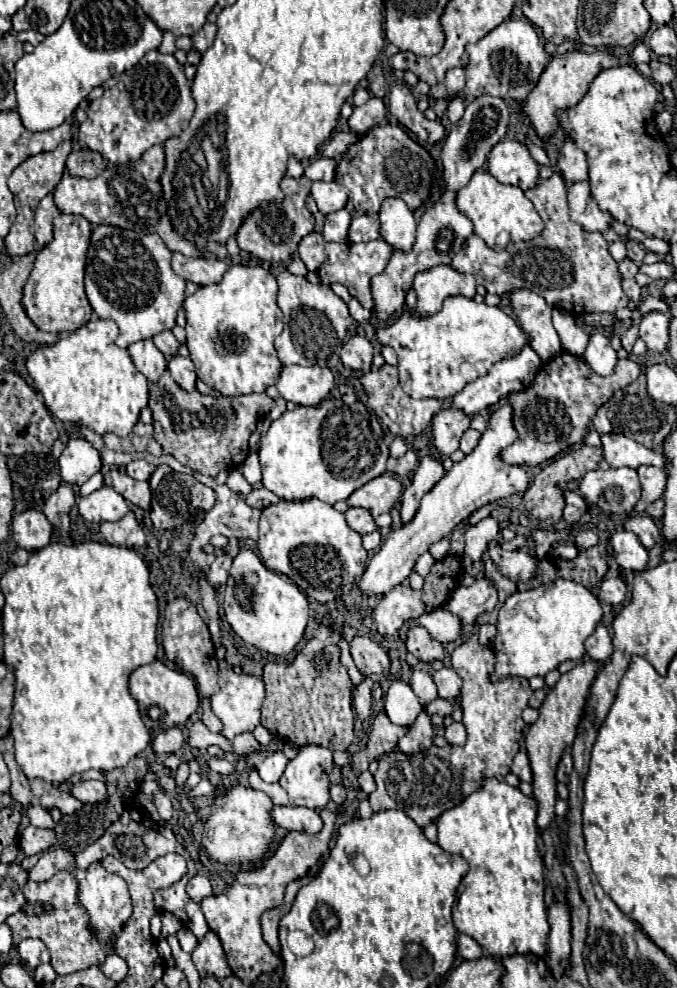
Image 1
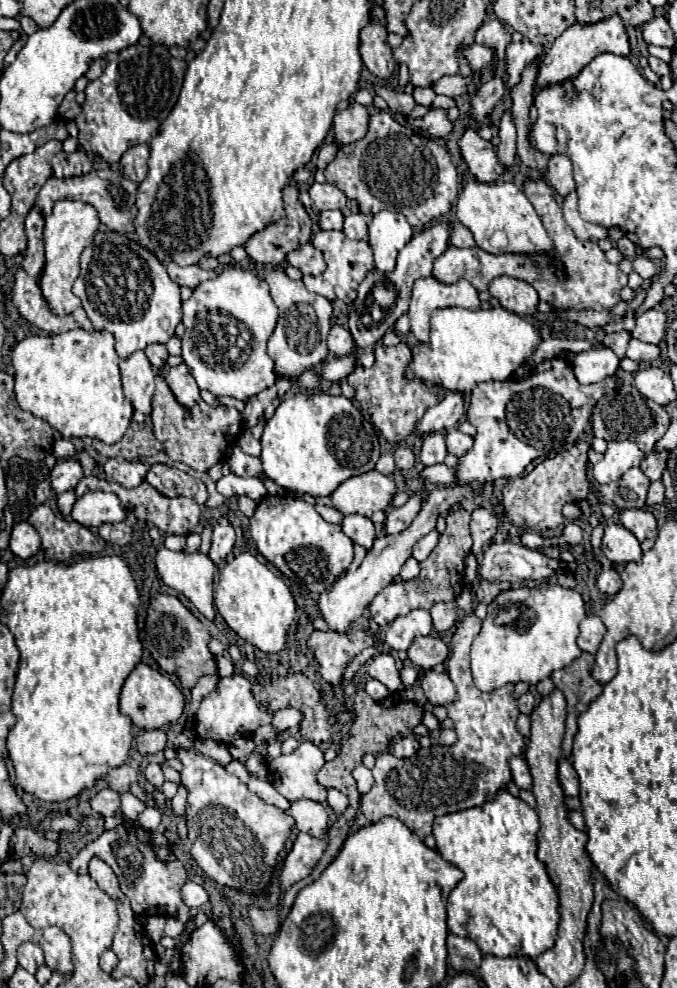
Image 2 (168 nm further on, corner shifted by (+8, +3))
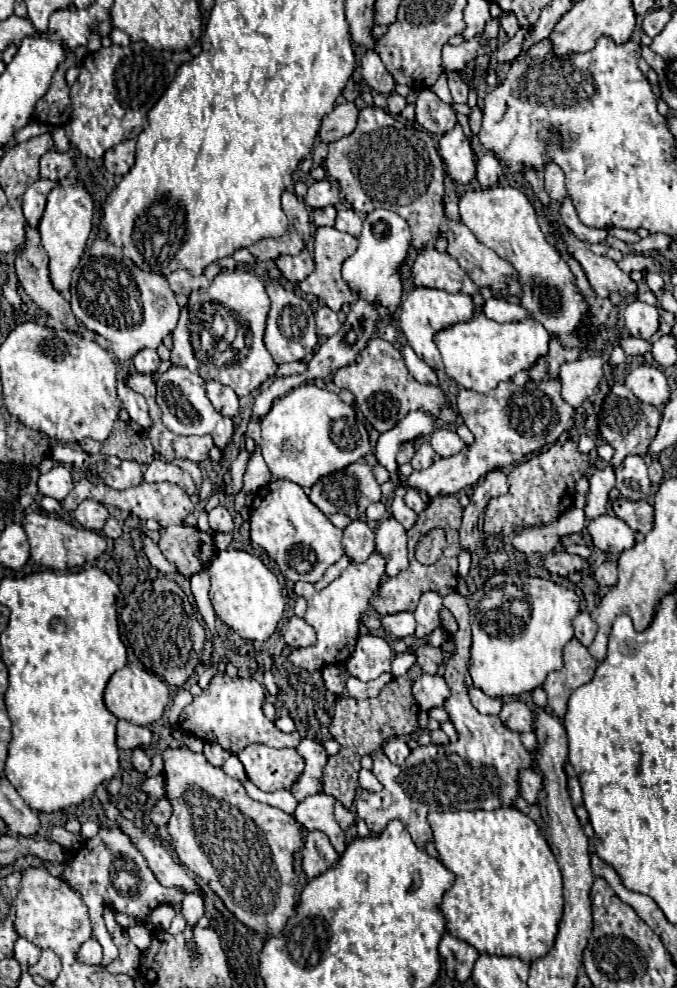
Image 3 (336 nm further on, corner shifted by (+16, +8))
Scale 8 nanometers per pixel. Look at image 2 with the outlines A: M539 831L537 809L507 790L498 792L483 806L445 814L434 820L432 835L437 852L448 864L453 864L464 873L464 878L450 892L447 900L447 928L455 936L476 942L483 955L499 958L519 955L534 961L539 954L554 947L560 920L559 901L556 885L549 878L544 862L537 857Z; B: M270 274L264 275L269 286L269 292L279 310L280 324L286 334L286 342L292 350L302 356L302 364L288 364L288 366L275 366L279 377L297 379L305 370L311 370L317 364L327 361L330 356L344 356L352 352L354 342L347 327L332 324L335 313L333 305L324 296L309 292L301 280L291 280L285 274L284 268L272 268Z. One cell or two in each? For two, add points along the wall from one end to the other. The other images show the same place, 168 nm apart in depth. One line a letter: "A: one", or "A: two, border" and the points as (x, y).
A: one
B: two, border (332, 324), (326, 337), (326, 345), (330, 355)

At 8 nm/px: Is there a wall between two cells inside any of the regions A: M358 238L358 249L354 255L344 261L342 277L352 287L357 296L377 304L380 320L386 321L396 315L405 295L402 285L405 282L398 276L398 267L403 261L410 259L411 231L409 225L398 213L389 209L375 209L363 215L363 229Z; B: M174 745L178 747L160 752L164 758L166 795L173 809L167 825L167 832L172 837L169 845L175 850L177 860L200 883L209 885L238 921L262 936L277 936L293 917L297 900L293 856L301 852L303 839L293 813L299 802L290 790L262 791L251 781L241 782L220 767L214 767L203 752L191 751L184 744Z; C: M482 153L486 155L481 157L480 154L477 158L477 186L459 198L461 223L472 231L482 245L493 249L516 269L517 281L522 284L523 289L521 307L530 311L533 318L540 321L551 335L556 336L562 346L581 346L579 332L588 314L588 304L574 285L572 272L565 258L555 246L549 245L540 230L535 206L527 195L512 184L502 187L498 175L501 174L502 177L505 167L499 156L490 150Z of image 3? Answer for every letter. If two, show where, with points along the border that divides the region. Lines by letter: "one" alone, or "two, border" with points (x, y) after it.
A: one
B: two, border (242, 782), (243, 789), (254, 800), (265, 802), (292, 814)
C: two, border (500, 183), (490, 185), (487, 188), (477, 186)

